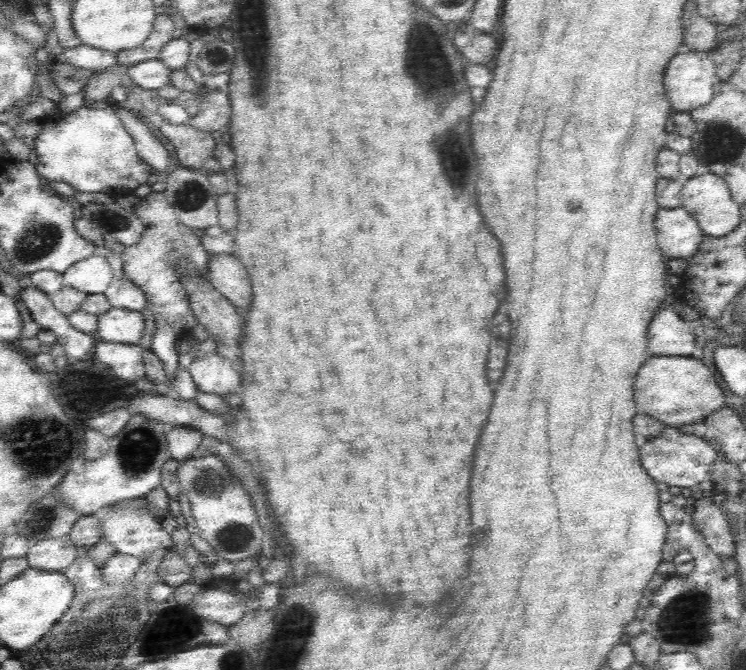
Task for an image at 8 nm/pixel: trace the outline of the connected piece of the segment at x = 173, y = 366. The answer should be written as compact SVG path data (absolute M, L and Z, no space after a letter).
M168 323L156 324L149 348L162 361L164 373L168 377L168 382L171 382L181 367L179 354L176 351L176 330L168 326Z

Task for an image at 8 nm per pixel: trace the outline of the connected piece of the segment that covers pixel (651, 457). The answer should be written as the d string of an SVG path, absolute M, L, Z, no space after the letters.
M669 428L655 438L641 441L639 455L642 467L656 483L691 489L709 477L710 468L716 460L717 450L703 438Z

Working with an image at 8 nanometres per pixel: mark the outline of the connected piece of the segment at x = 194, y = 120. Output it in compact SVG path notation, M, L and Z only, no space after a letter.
M204 89L200 100L200 110L190 117L190 124L205 133L216 132L230 120L231 106L226 89Z

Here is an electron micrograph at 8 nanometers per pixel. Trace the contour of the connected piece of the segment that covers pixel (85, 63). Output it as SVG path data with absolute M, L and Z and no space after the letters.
M86 45L64 50L62 62L72 64L79 71L92 73L118 68L116 53Z

